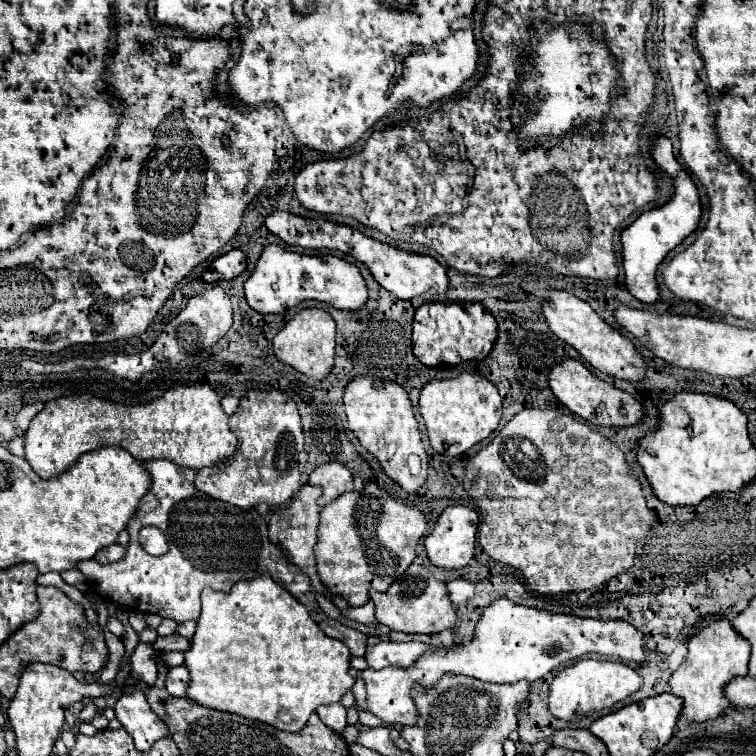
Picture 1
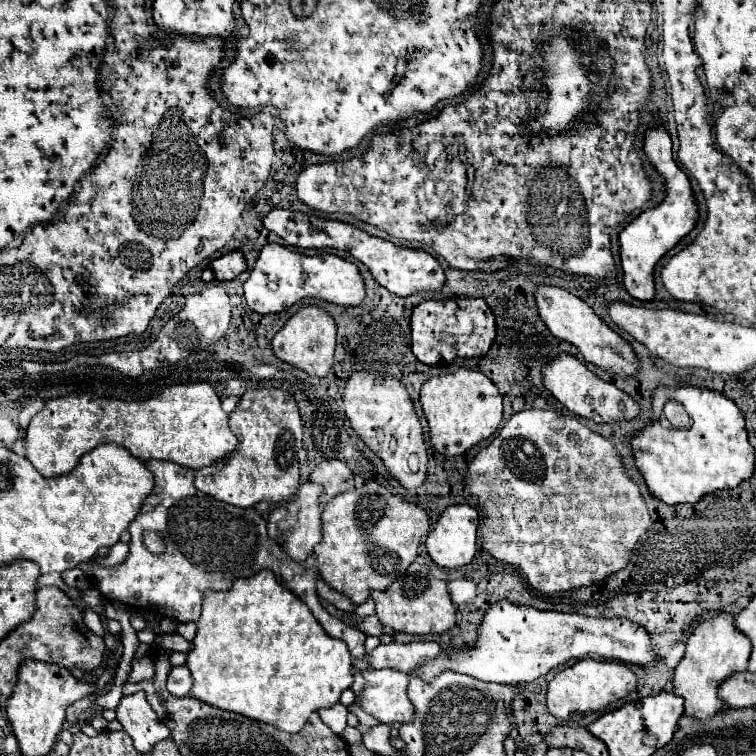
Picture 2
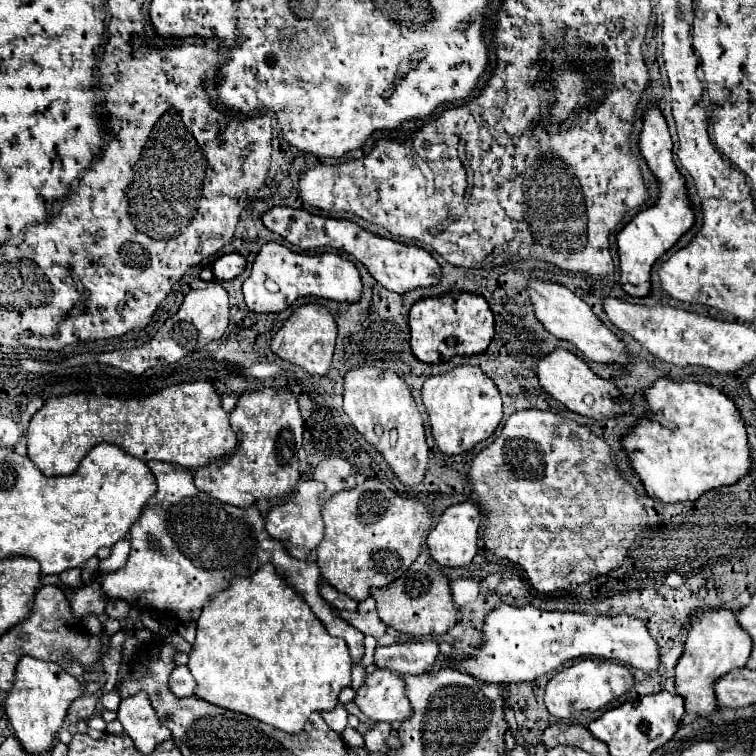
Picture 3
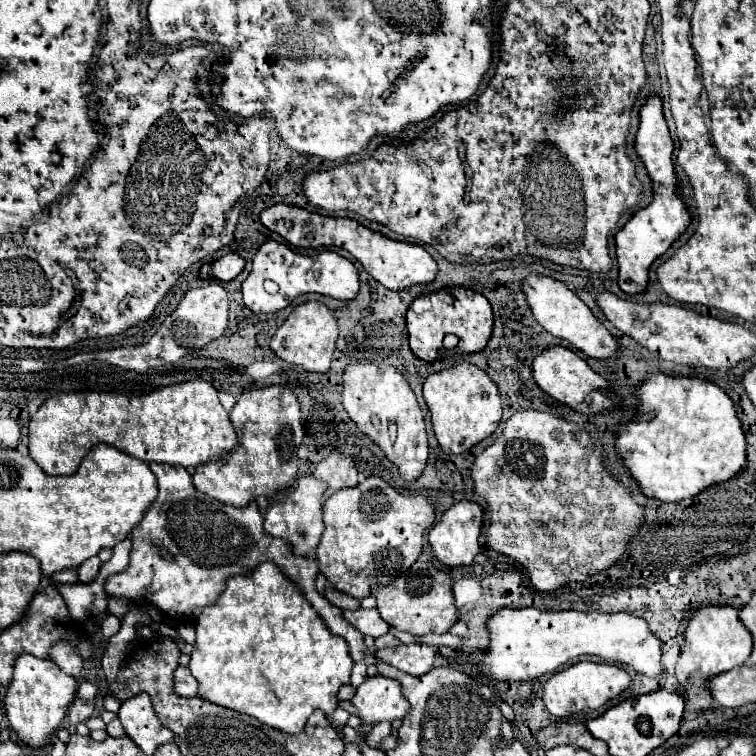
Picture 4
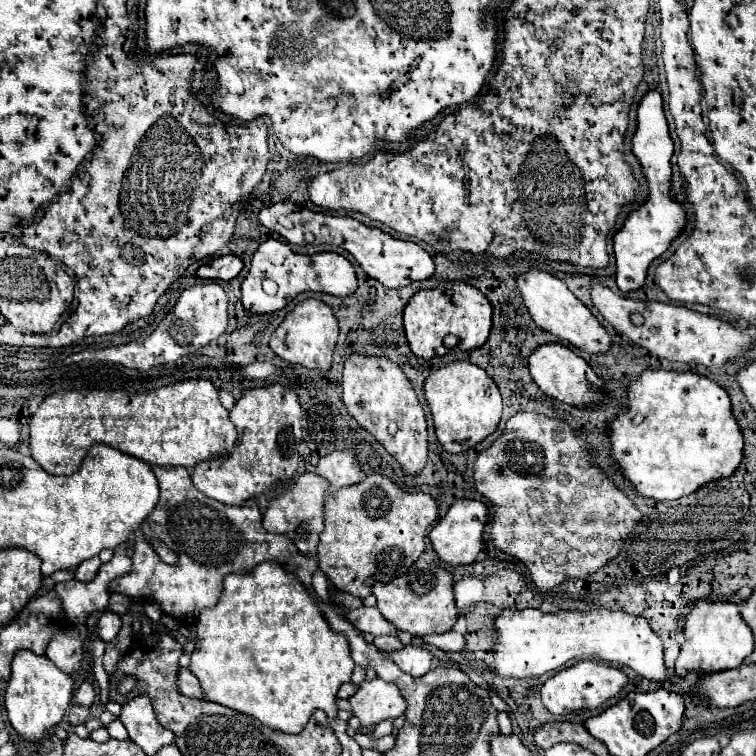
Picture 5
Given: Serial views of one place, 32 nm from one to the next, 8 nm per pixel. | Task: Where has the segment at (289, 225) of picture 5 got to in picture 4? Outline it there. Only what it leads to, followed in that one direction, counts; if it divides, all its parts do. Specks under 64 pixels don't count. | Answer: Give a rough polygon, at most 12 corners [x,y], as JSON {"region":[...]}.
{"region":[[290,204],[260,222],[294,246],[348,250],[390,290],[432,282],[422,246]]}

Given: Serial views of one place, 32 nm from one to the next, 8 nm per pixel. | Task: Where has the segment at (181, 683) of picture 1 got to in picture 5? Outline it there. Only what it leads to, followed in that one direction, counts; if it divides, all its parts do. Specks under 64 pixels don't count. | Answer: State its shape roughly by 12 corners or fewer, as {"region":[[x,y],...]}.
{"region":[[188,668],[178,672],[178,690],[190,698],[206,698]]}

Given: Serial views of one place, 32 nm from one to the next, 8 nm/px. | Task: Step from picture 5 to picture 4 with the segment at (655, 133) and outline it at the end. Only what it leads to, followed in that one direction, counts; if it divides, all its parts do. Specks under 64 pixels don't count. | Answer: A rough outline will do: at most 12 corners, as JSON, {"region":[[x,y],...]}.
{"region":[[660,96],[634,140],[652,202],[616,234],[618,286],[638,294],[650,264],[690,224],[676,194]]}

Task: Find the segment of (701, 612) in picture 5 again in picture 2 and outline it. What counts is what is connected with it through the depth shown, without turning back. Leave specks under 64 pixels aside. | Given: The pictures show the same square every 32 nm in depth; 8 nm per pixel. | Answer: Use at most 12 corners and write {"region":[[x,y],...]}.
{"region":[[734,616],[698,622],[674,694],[700,720],[724,704],[718,684],[746,670],[750,640]]}

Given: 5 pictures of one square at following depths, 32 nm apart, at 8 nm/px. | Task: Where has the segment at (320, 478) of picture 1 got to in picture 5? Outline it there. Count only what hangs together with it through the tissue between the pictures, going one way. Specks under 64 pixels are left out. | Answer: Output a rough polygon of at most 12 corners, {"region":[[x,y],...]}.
{"region":[[352,450],[320,458],[316,474],[330,492],[360,482],[362,468]]}

